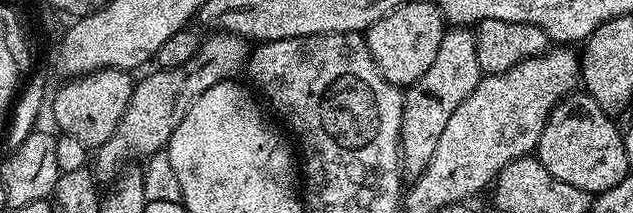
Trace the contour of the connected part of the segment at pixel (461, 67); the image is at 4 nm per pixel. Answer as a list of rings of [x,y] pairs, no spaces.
[[[463,27],[446,30],[439,45],[439,53],[435,53],[435,61],[431,61],[427,73],[423,73],[423,77],[419,77],[419,81],[415,81],[404,92],[401,165],[406,180],[418,179],[427,169],[427,161],[431,161],[434,155],[435,145],[439,145],[439,137],[447,126],[451,113],[455,113],[455,109],[459,109],[459,105],[467,101],[467,97],[482,78],[476,34]]]

